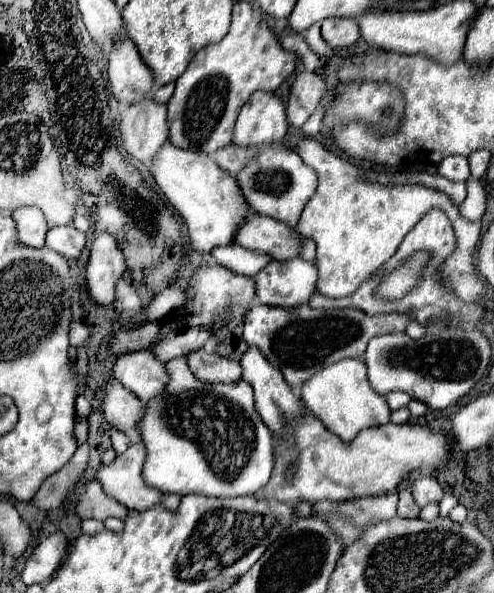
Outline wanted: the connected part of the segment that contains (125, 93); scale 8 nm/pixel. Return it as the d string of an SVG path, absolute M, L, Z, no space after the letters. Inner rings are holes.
M128 37L114 41L108 53L108 77L114 97L126 105L144 99L152 91L152 73Z

